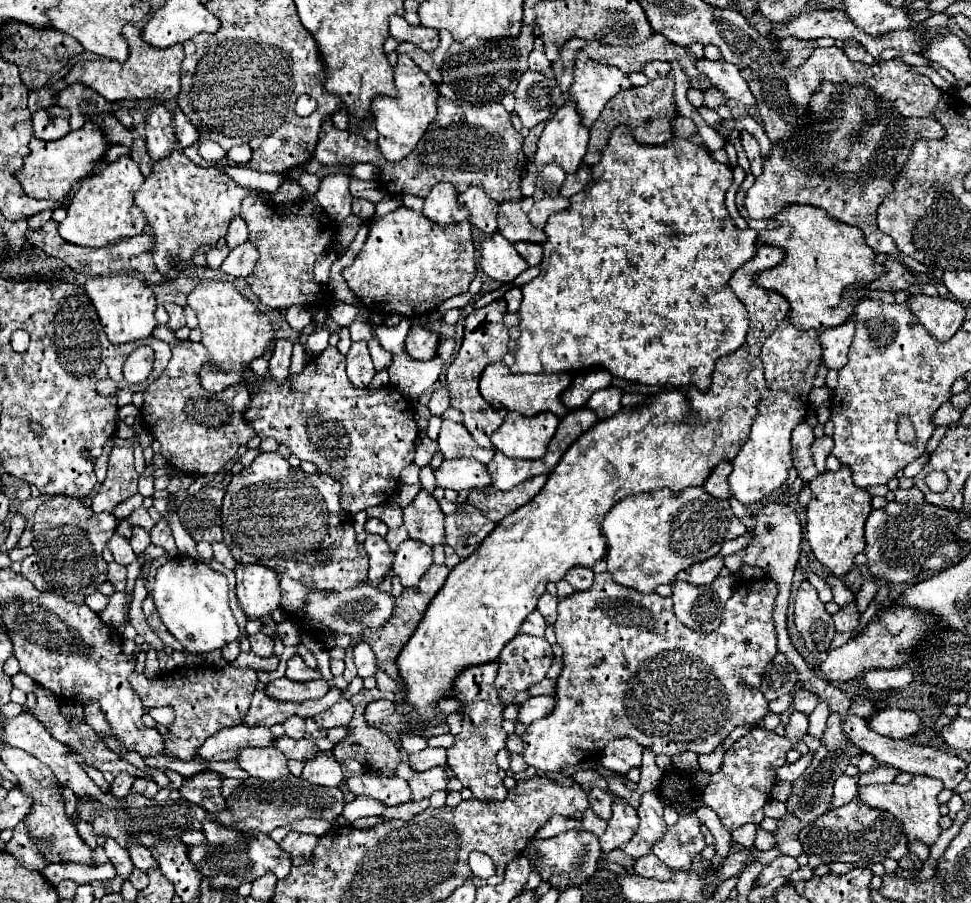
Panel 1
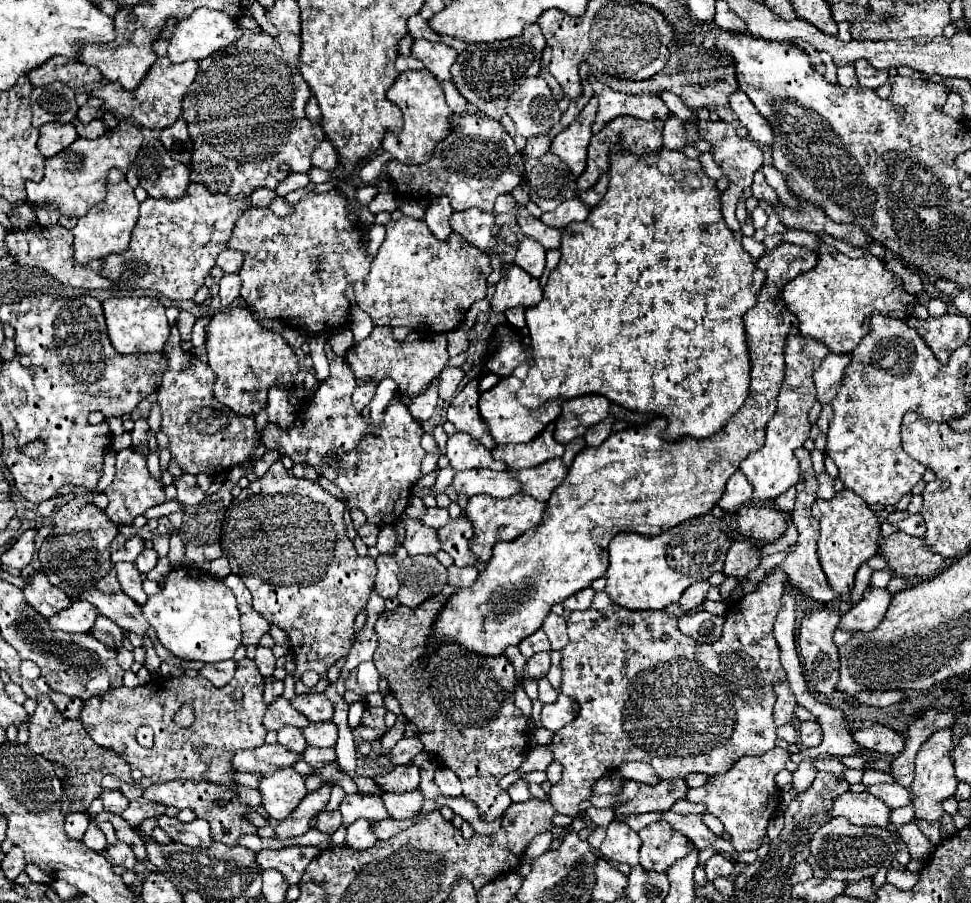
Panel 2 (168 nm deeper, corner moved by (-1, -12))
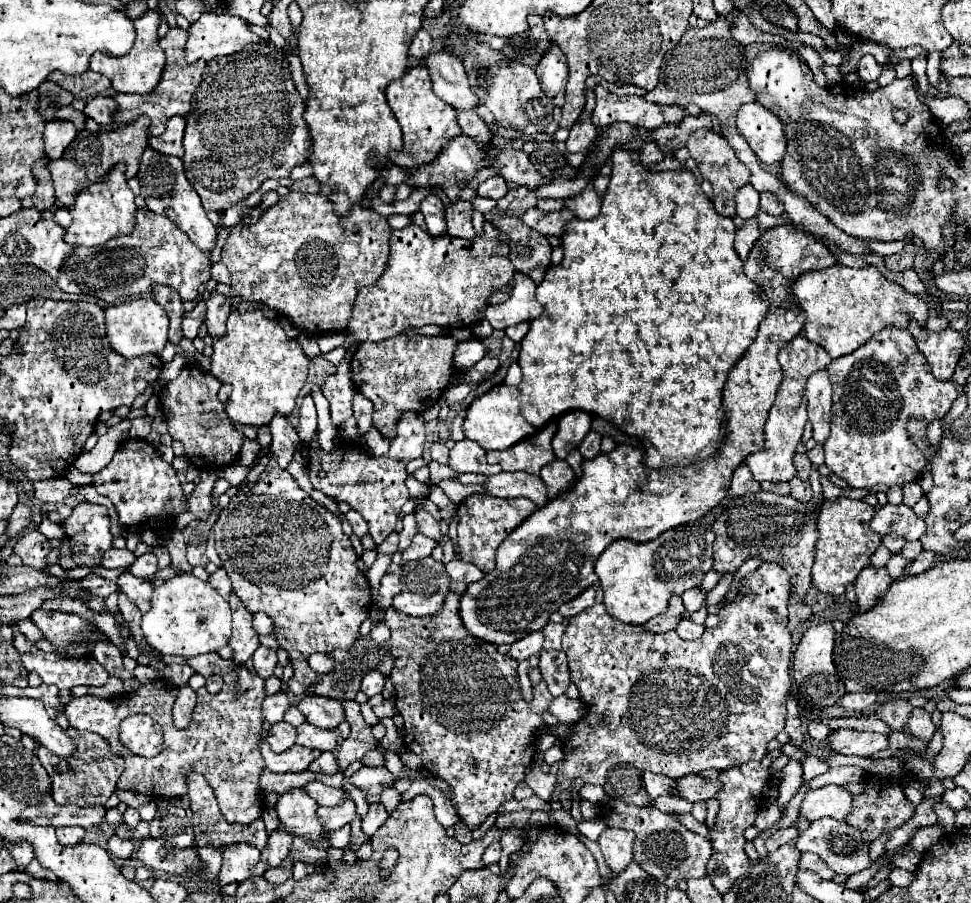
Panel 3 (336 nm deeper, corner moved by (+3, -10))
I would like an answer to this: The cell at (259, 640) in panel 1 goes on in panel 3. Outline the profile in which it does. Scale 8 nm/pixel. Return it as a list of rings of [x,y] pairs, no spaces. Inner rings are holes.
[[[260,645],[260,647],[256,649],[256,653],[254,653],[252,661],[254,661],[254,669],[256,669],[256,673],[258,673],[262,679],[268,679],[268,677],[272,675],[274,667],[278,665],[276,649],[262,647],[262,645]]]

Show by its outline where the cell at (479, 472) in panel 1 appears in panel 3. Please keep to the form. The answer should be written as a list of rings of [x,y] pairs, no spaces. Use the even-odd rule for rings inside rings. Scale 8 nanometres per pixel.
[[[522,471],[518,473],[498,473],[488,477],[484,483],[490,495],[502,497],[502,499],[516,499],[516,497],[528,497],[536,503],[536,507],[544,507],[548,499],[546,485],[538,475],[526,475]]]

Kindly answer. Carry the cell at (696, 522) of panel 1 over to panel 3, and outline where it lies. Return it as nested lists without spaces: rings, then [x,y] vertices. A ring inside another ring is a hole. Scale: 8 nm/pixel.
[[[696,523],[694,527],[684,525],[678,529],[670,529],[662,533],[660,537],[648,541],[648,543],[636,543],[628,539],[614,541],[598,559],[596,559],[596,573],[600,577],[600,587],[604,591],[604,605],[606,611],[630,625],[644,625],[652,617],[664,613],[668,609],[670,595],[682,595],[684,591],[696,587],[702,577],[712,569],[712,545],[714,545],[714,531],[708,525]]]

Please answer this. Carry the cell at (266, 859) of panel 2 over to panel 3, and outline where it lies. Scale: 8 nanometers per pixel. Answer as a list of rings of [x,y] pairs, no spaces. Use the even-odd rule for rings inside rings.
[[[246,843],[234,847],[220,847],[222,867],[218,875],[220,887],[228,883],[242,883],[256,875],[264,875],[266,865],[262,863],[261,852]]]

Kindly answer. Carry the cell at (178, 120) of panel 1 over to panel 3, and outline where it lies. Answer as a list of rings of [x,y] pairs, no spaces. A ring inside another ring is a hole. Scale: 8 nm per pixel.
[[[172,117],[166,125],[164,135],[158,137],[150,137],[148,143],[154,151],[162,153],[162,155],[174,155],[174,157],[182,157],[184,149],[182,149],[182,137],[184,137],[184,129],[186,129],[186,119],[184,117]]]

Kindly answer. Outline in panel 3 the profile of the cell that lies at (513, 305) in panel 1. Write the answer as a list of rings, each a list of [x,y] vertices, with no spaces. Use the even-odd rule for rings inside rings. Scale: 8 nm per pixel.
[[[522,323],[522,325],[514,325],[514,327],[510,327],[510,329],[506,329],[506,335],[514,341],[514,343],[520,343],[524,337],[526,337],[526,333],[528,333],[528,323]]]

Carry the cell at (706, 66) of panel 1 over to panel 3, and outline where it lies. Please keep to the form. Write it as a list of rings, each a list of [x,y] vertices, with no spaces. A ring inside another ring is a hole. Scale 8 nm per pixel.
[[[760,103],[742,105],[738,109],[736,127],[764,165],[772,167],[784,159],[784,125],[782,121],[778,121],[778,117],[774,117],[772,111],[768,111]]]

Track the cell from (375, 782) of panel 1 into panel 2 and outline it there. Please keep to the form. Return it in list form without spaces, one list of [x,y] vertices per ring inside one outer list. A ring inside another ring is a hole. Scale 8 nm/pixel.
[[[370,793],[346,795],[340,805],[340,813],[342,813],[342,822],[345,825],[350,825],[356,819],[368,819],[368,821],[390,819],[390,815],[386,813],[386,807],[382,805],[382,799]]]

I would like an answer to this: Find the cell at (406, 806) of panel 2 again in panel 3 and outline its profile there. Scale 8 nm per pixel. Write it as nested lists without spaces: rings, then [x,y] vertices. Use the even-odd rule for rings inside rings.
[[[372,803],[370,811],[362,817],[362,831],[364,831],[364,835],[372,837],[386,819],[388,819],[386,809],[382,805],[378,805],[378,803]]]

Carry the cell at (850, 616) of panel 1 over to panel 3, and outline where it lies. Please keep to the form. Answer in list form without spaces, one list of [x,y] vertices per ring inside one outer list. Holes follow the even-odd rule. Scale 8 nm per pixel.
[[[866,567],[860,571],[858,579],[854,581],[856,595],[858,595],[858,613],[872,609],[884,591],[890,587],[894,579],[888,575],[886,567]]]

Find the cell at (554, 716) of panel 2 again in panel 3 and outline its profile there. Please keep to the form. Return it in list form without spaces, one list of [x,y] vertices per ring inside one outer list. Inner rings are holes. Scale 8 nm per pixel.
[[[560,695],[552,701],[550,709],[552,715],[556,715],[562,723],[578,723],[578,719],[582,719],[588,711],[586,703],[580,699],[570,699],[566,695]]]

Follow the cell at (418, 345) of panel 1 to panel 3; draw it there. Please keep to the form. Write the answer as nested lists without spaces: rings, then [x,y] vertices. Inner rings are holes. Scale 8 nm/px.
[[[456,329],[452,335],[394,335],[380,343],[364,341],[356,347],[350,363],[352,381],[356,391],[374,403],[374,427],[386,439],[394,439],[400,415],[406,411],[424,413],[442,397],[446,387],[456,381],[454,351],[460,341],[470,337],[470,329]]]

